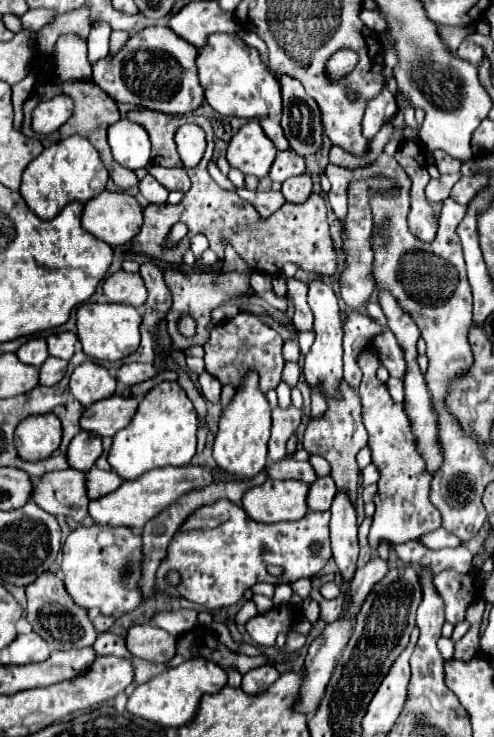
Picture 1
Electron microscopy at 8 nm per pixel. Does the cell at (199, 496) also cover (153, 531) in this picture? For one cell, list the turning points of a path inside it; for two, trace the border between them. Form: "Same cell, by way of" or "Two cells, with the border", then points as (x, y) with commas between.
Same cell, by way of (175, 516)

